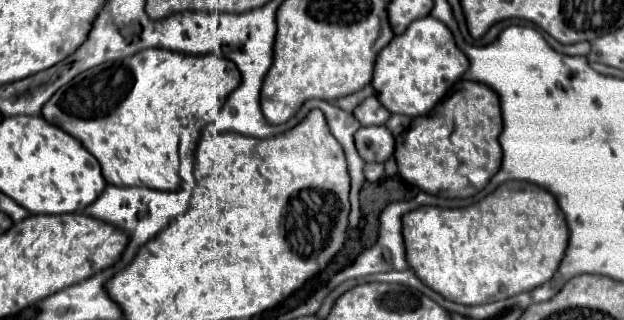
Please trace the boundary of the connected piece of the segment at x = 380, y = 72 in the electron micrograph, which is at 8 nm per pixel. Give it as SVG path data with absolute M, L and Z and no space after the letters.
M434 16L412 22L404 34L396 36L380 54L374 66L372 86L378 92L378 100L392 114L404 114L410 118L428 114L446 92L468 70L470 62L466 54L456 46L456 40L448 26Z

